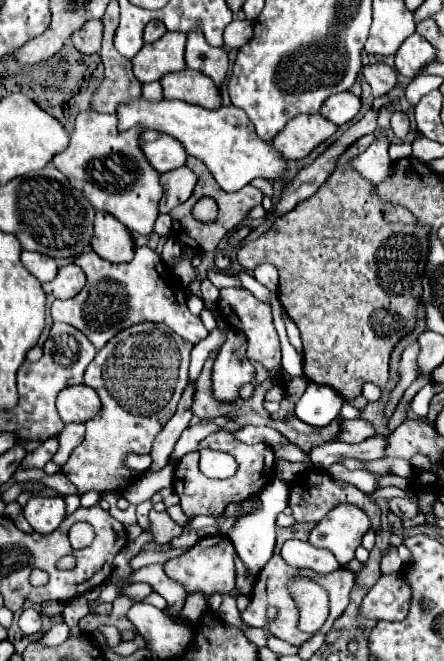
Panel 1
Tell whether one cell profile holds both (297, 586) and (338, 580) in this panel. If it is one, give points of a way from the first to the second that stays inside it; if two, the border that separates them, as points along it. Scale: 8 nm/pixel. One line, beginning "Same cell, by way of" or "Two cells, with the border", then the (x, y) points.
Two cells, with the border (306, 576), (312, 577), (319, 585), (322, 585), (322, 588), (326, 589), (329, 596), (328, 619), (317, 633)

